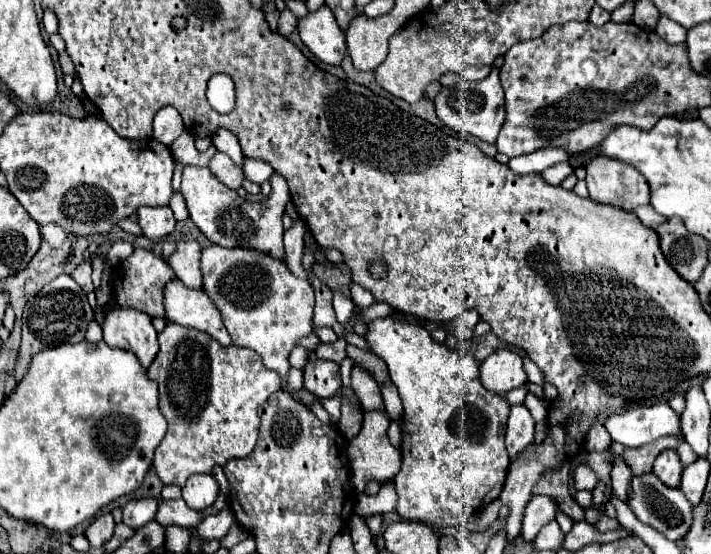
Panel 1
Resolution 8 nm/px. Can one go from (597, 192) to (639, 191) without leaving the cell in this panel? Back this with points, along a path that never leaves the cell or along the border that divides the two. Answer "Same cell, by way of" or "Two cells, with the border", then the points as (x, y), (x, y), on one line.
Same cell, by way of (621, 198)

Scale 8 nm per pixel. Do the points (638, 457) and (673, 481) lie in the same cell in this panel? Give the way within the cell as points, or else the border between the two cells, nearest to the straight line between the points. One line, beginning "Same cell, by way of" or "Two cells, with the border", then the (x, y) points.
Two cells, with the border (653, 472), (653, 463), (655, 462), (655, 459), (664, 450), (676, 450)

